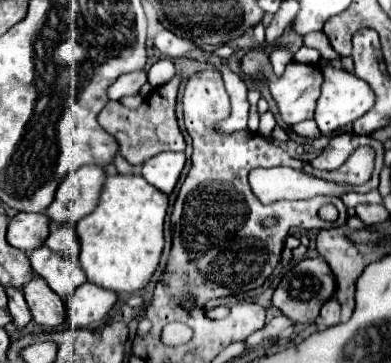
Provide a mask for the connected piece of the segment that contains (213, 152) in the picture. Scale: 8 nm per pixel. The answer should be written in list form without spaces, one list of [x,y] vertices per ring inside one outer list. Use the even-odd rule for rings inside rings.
[[[201,71],[189,77],[183,95],[183,113],[187,133],[193,139],[193,165],[181,185],[171,213],[173,247],[165,265],[165,273],[157,281],[151,305],[163,307],[163,311],[155,311],[155,315],[167,315],[167,311],[171,311],[171,321],[187,325],[191,311],[205,311],[205,305],[211,299],[239,295],[243,291],[261,287],[281,259],[283,241],[291,227],[333,229],[347,223],[345,205],[337,197],[275,201],[269,205],[261,203],[247,181],[251,169],[291,165],[337,183],[365,183],[373,171],[373,149],[359,147],[343,167],[335,171],[319,171],[311,167],[311,163],[289,157],[279,145],[267,143],[249,129],[227,137],[217,137],[213,131],[215,121],[225,119],[231,113],[231,99],[225,91],[219,71]],[[325,203],[333,203],[339,209],[339,219],[335,223],[327,223],[317,217],[319,207]],[[267,217],[275,217],[277,225],[265,227],[263,221]]]

